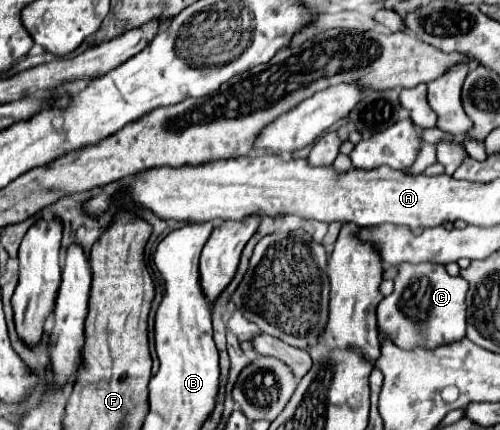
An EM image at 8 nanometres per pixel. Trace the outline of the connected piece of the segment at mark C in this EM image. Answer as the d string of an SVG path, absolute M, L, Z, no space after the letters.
M423 261L423 263L401 263L397 265L395 289L377 305L379 321L379 339L385 339L385 333L405 349L417 345L439 347L465 337L465 295L467 283L461 277L451 277L445 271L445 265Z

